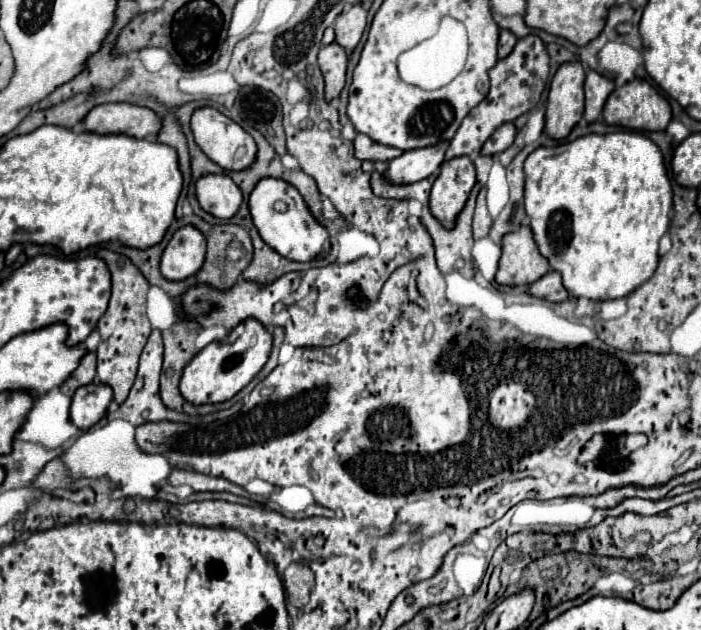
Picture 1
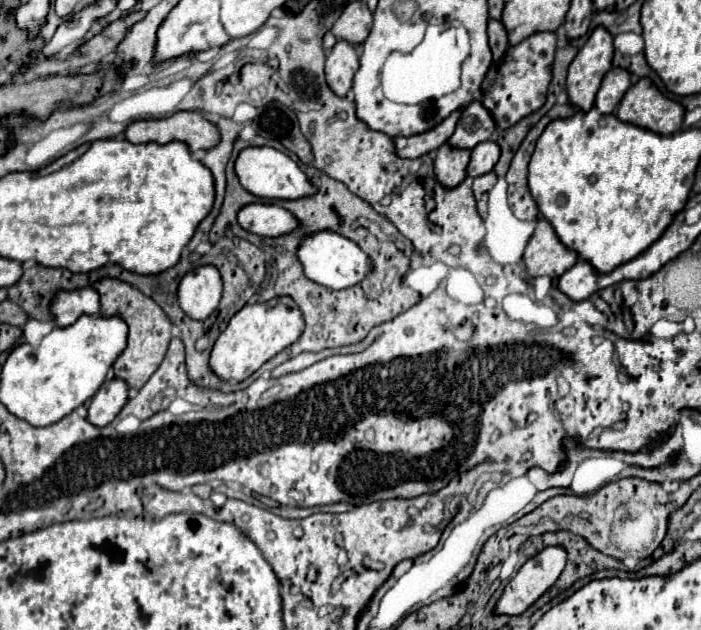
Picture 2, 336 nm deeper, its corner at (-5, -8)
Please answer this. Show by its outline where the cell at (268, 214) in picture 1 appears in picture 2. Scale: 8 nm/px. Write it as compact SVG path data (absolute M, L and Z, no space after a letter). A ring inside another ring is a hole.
M317 232L309 238L305 238L297 256L305 268L305 276L331 290L343 290L343 288L351 288L351 286L359 284L367 276L367 272L371 272L371 268L373 268L371 258L355 242L343 238L335 232Z

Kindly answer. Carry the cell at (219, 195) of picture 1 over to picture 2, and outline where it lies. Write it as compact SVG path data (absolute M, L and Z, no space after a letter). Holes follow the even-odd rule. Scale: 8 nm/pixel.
M249 204L241 208L239 224L253 234L277 238L291 234L299 226L299 220L277 204Z

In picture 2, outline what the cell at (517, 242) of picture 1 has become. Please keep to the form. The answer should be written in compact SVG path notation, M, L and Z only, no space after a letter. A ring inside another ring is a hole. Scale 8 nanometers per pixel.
M541 218L537 222L537 228L535 228L535 232L525 248L525 254L523 254L527 272L533 276L559 278L577 260L579 260L579 256L573 250L569 250L559 240L553 226L545 218Z

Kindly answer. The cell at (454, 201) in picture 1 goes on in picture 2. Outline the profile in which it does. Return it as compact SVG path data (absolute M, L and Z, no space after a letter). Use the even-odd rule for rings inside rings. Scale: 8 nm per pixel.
M445 142L435 156L435 176L443 186L453 188L465 180L467 164L469 164L469 150L453 148L449 142Z

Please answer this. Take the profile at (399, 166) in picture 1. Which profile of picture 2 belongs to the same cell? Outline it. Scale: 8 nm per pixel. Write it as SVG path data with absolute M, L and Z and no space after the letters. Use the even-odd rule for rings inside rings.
M473 100L461 114L457 128L453 132L453 136L449 138L449 144L455 148L475 148L477 144L491 140L495 134L495 120L493 116L487 112L487 108L483 108L483 104L479 104L479 100Z

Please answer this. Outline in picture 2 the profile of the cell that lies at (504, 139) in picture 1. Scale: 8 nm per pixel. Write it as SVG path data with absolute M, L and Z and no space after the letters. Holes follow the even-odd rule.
M483 142L471 150L471 160L467 164L467 176L481 176L493 170L499 160L499 146L495 142Z

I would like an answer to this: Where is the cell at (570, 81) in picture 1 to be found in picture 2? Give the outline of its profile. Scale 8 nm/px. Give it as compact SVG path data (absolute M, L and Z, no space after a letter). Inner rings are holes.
M597 26L569 66L567 94L573 106L581 108L583 112L593 106L599 84L611 68L613 52L613 36L607 28Z

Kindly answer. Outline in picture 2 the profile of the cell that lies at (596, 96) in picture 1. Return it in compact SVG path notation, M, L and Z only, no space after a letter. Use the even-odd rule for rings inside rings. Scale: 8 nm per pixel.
M611 68L605 78L603 84L595 96L595 106L601 114L613 114L623 98L623 94L627 92L627 88L631 86L631 74L625 68Z

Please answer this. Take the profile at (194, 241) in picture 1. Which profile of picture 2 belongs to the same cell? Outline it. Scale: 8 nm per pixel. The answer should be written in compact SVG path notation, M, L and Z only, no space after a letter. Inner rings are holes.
M201 266L189 272L179 284L181 310L193 320L205 320L219 306L221 292L219 270L215 266Z

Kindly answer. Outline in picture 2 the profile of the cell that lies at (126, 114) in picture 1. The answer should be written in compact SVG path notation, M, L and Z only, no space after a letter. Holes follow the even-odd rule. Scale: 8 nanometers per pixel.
M175 112L161 120L137 120L127 126L125 138L129 142L157 142L167 144L173 140L185 142L191 152L209 150L219 144L219 130L201 112Z

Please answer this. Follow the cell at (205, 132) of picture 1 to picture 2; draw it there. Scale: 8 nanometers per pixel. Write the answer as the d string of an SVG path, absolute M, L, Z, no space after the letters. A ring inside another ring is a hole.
M267 146L245 148L235 162L235 172L237 172L243 188L247 188L251 194L255 194L259 198L297 200L297 198L315 194L315 184L309 182L305 172L287 154L283 154L275 148L267 148Z

